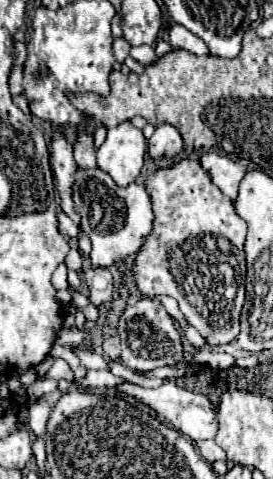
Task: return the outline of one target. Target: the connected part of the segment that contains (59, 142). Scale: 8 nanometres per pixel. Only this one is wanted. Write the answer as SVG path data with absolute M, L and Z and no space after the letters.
M55 131L55 135L53 135L51 169L53 169L55 179L57 179L63 213L69 215L75 225L81 225L81 217L79 217L79 213L75 209L75 203L71 199L73 183L75 183L75 171L77 171L75 159L73 159L73 145L61 131Z

